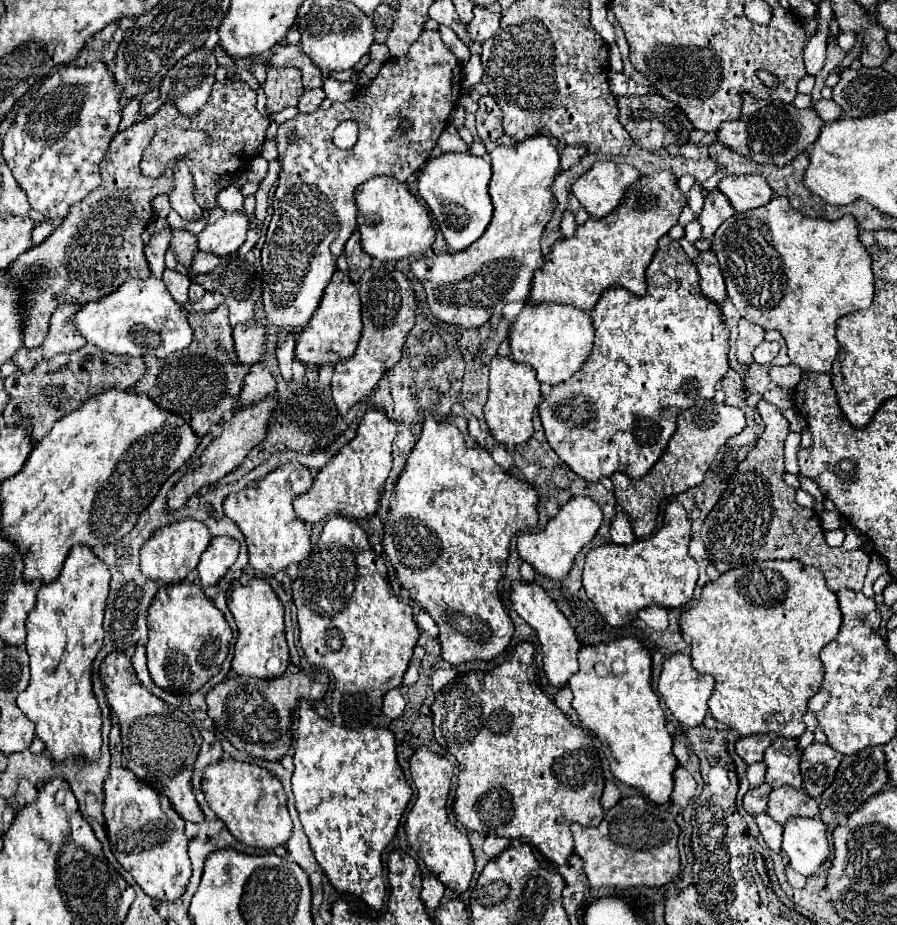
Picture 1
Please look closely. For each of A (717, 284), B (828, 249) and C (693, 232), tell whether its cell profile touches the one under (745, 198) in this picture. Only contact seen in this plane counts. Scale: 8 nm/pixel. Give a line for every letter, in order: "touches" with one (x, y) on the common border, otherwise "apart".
A: apart
B: touches (756, 206)
C: apart

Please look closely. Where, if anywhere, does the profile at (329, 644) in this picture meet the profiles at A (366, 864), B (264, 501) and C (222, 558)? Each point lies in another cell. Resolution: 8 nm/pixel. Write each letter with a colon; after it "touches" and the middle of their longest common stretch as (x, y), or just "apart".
A: touches (359, 725)
B: touches (306, 556)
C: apart

